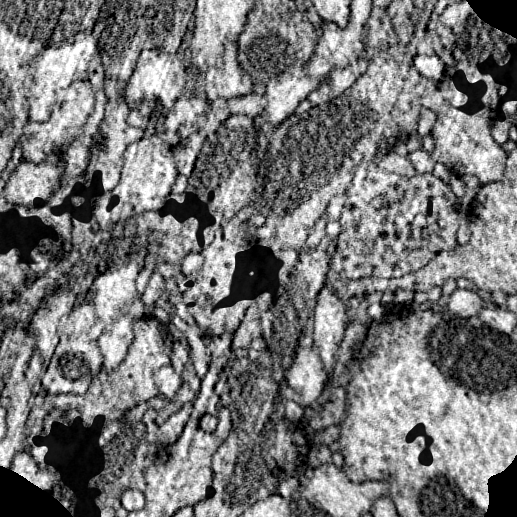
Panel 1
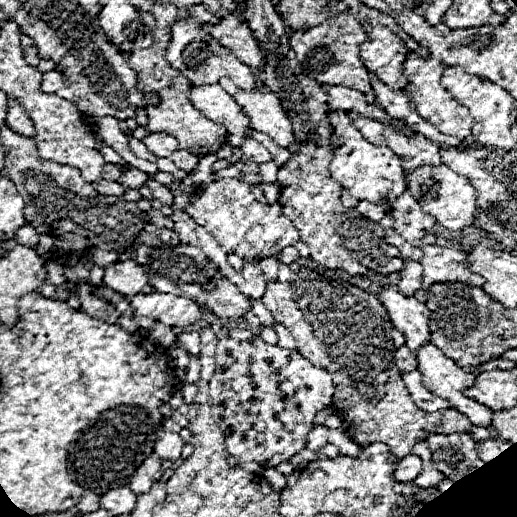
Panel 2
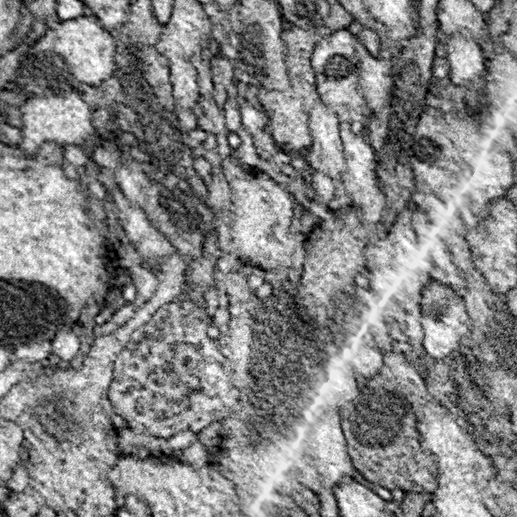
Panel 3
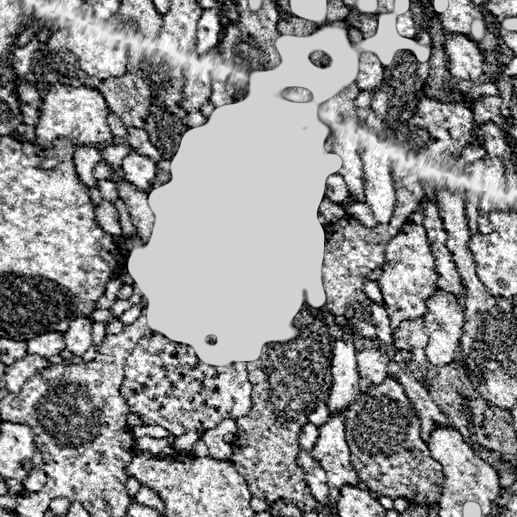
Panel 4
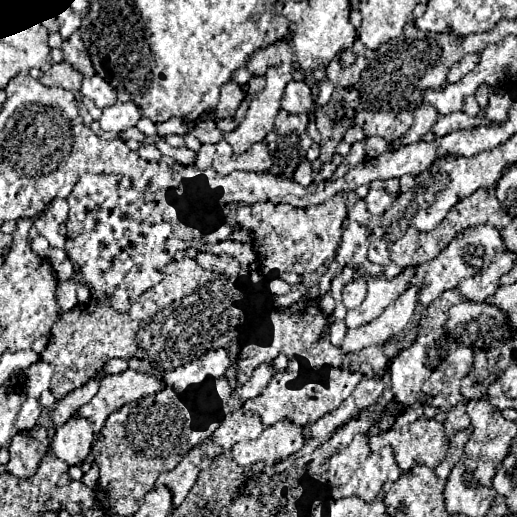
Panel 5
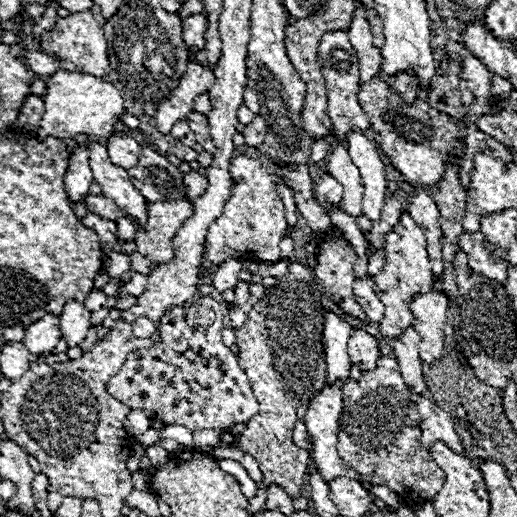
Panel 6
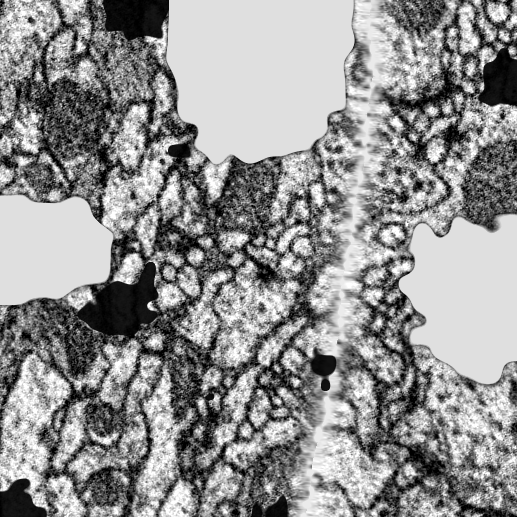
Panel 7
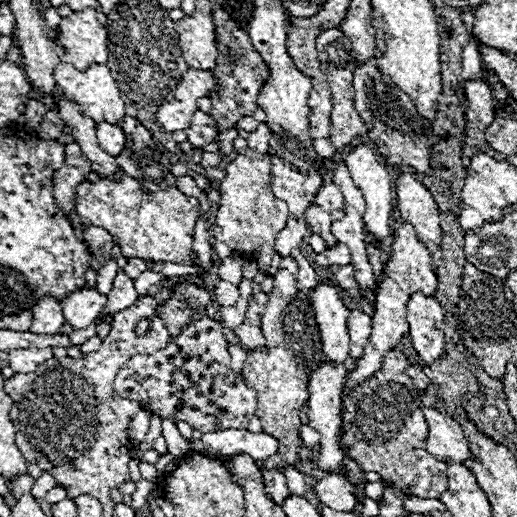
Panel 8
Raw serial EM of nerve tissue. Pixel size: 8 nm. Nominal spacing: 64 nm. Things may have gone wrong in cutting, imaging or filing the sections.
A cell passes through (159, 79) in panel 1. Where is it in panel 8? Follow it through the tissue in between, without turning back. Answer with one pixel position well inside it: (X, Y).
(425, 315)

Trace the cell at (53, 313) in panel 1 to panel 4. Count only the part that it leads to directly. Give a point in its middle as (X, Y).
(369, 69)

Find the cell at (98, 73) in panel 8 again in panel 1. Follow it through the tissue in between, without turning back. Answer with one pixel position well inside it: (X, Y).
(346, 501)

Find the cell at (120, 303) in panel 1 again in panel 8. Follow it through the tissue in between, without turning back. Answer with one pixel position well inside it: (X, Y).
(370, 176)

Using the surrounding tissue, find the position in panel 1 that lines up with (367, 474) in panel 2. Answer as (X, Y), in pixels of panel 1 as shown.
(444, 104)

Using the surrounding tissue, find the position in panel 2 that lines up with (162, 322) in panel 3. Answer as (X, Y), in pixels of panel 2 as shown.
(225, 362)

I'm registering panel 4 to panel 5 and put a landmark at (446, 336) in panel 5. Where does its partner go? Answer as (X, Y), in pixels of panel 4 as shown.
(398, 115)

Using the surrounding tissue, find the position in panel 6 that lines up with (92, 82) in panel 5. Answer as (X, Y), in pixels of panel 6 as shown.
(30, 340)

